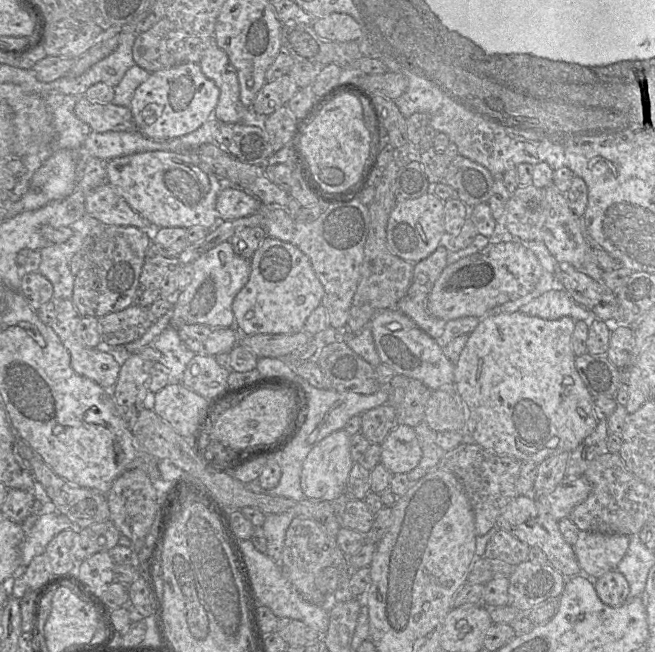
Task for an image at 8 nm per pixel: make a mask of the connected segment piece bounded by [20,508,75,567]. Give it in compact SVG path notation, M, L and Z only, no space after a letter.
M52 508L46 509L35 524L25 530L25 538L20 546L21 567L27 567L34 557L43 554L48 543L67 529L75 528L66 516Z

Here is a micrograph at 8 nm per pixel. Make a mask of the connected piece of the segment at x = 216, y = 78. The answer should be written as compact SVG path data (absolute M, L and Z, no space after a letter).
M214 39L204 51L200 62L202 73L220 90L213 117L221 123L242 123L256 121L251 108L245 107L239 98L240 87L235 68L225 51L220 49Z

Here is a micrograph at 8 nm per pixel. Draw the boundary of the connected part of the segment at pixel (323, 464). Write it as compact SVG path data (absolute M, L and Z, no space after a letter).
M342 429L318 442L308 453L301 472L301 488L310 500L335 502L345 496L346 483L354 464L350 454L350 438Z

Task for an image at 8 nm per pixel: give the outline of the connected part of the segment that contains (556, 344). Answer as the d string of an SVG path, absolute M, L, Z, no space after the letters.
M516 311L513 313L500 313L492 316L488 316L486 318L478 318L481 319L477 327L469 334L468 340L462 349L460 356L458 360L454 364L454 385L456 386L456 389L458 393L460 394L462 400L464 401L467 409L468 409L468 420L467 420L467 427L466 431L468 431L473 438L475 439L475 442L479 444L481 447L484 449L488 450L491 453L497 454L497 455L505 455L508 457L516 458L522 462L522 464L526 462L534 462L536 464L541 464L545 459L549 458L550 456L560 453L560 452L572 452L575 450L579 444L587 437L589 436L596 428L599 420L596 417L595 414L595 400L590 394L588 388L584 384L582 378L580 377L576 365L575 365L575 360L576 360L576 355L573 351L572 348L572 335L575 330L575 323L576 321L569 317L569 316L564 316L562 318L556 319L556 320L545 320L543 318L537 317L537 316L529 316L527 314L524 314L520 311Z

